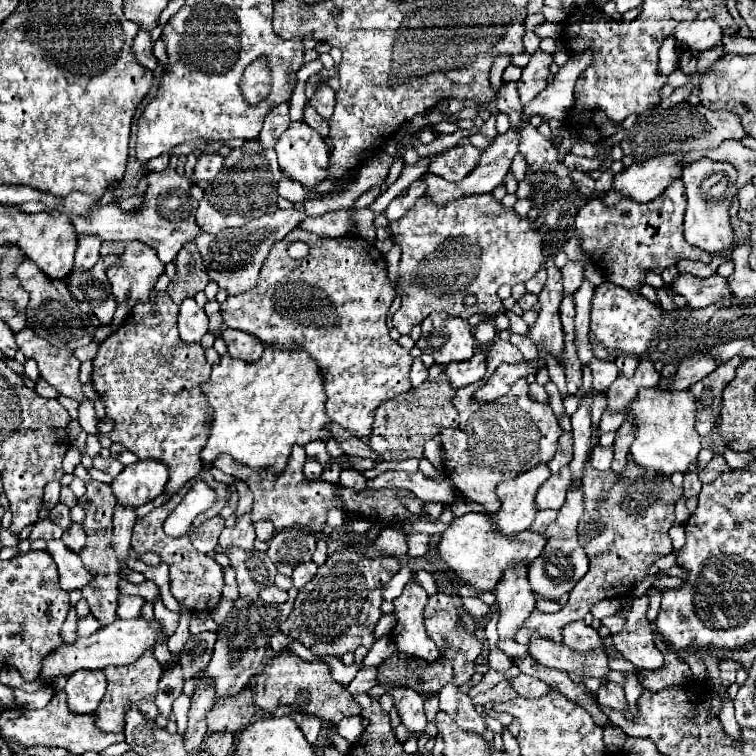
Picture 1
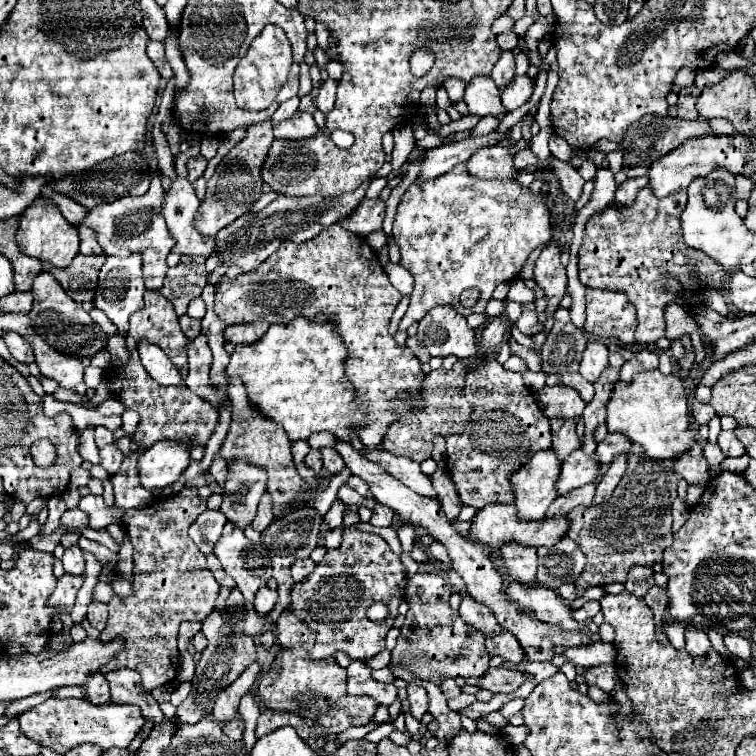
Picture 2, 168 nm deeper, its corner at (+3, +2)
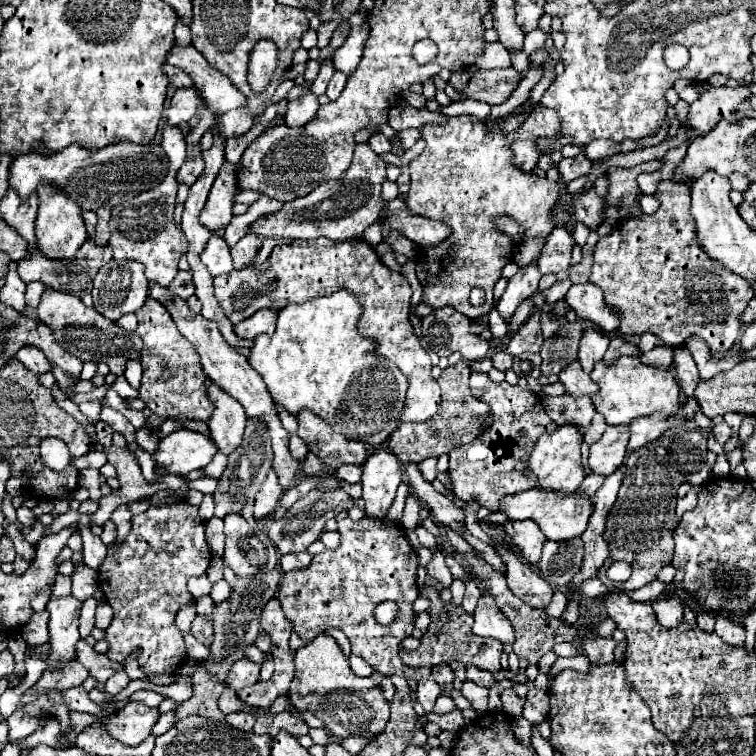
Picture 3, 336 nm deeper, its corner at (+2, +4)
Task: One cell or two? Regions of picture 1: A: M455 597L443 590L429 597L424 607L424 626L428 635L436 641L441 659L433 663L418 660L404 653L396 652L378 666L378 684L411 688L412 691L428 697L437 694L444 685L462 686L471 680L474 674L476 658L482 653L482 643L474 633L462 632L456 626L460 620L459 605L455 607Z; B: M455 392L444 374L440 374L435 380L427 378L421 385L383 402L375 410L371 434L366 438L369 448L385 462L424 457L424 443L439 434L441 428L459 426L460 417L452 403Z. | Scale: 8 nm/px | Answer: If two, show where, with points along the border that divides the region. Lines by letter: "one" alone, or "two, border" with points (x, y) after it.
A: one
B: one

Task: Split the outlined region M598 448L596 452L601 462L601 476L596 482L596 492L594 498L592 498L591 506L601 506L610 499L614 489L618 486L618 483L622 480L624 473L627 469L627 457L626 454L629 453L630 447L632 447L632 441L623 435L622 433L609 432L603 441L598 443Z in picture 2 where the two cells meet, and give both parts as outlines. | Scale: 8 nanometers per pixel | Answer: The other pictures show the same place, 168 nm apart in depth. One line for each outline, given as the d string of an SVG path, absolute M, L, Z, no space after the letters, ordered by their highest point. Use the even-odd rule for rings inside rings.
M609 432L603 441L598 443L596 452L601 462L601 474L607 471L615 457L626 455L632 447L632 441L622 433Z
M619 455L618 457L615 457L611 465L607 467L607 471L604 474L601 474L596 482L596 492L594 498L592 498L591 506L601 506L601 504L610 499L614 489L616 489L618 483L622 480L626 469L626 455Z

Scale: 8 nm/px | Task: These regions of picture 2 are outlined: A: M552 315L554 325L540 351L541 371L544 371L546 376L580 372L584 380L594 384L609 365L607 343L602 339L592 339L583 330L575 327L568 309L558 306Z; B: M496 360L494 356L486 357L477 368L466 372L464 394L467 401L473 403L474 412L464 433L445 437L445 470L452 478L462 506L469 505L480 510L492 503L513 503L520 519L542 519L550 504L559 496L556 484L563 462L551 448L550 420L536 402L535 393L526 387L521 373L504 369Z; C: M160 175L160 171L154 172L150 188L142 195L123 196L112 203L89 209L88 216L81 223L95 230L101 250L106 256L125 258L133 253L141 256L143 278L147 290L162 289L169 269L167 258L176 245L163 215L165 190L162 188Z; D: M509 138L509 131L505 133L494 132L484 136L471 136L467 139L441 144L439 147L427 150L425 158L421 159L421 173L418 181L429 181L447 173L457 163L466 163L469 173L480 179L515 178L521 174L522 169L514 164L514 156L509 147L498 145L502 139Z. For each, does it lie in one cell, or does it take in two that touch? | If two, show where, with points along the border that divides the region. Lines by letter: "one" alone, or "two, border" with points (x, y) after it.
A: two, border (590, 338), (580, 357), (578, 371)
B: two, border (551, 448), (539, 450), (510, 478), (514, 489), (513, 502)
C: one
D: two, border (497, 145), (479, 148), (466, 162)

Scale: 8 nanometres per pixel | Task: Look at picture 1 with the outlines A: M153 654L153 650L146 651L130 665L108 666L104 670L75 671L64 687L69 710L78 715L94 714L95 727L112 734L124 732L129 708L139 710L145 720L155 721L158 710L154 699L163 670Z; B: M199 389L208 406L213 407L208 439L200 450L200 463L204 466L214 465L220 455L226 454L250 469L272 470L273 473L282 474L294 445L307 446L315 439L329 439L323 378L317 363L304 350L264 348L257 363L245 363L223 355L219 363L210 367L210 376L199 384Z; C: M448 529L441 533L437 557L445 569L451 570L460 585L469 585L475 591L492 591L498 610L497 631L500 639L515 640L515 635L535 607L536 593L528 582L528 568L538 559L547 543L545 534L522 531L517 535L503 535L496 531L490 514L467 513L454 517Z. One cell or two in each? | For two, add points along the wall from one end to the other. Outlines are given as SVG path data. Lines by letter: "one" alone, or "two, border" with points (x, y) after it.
A: two, border (104, 670), (107, 684), (106, 689), (94, 713)
B: one
C: two, border (527, 568), (519, 564), (511, 565), (502, 575), (492, 592)

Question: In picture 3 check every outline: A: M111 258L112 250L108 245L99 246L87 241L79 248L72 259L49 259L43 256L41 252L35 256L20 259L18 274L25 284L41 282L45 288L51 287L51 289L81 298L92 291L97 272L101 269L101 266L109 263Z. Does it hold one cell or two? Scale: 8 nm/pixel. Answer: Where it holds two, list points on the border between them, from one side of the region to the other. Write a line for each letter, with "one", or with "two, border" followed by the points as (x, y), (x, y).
A: one

